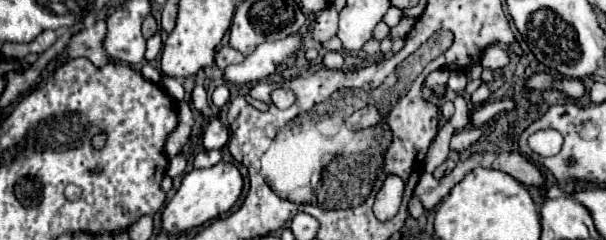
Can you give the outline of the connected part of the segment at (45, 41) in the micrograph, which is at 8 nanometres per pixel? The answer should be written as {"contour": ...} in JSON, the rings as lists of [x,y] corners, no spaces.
{"contour":[[[44,31],[32,43],[26,45],[26,51],[28,53],[44,53],[54,41],[56,41],[56,33],[54,31]]]}

